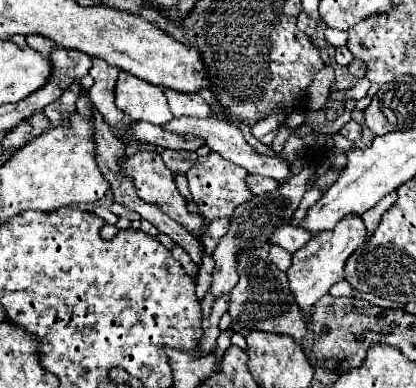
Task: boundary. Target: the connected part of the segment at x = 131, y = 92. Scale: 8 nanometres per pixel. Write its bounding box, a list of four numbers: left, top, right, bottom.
[115,72,173,126]

